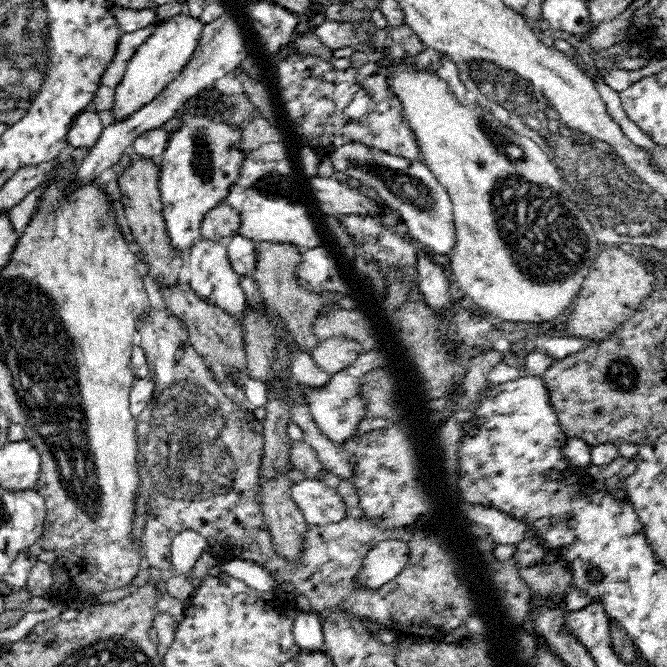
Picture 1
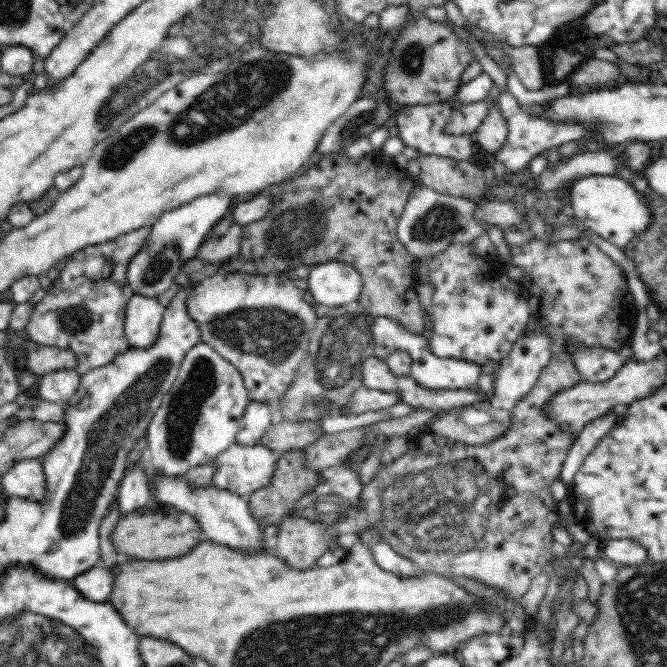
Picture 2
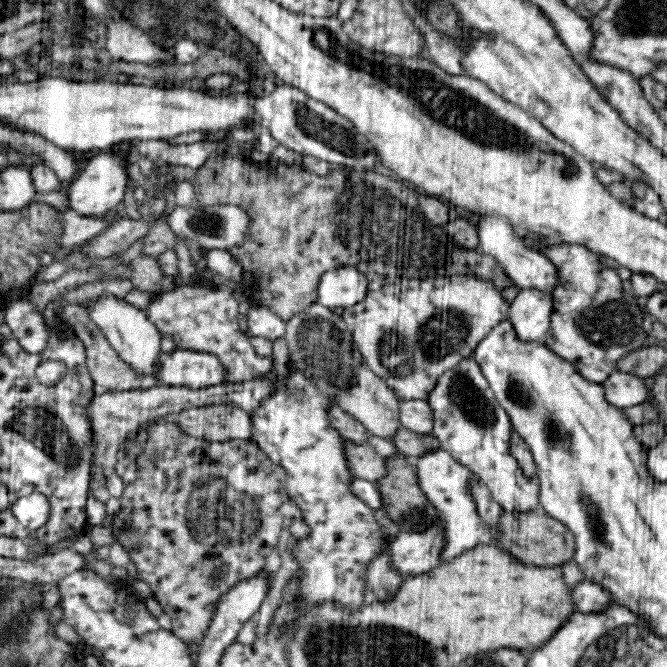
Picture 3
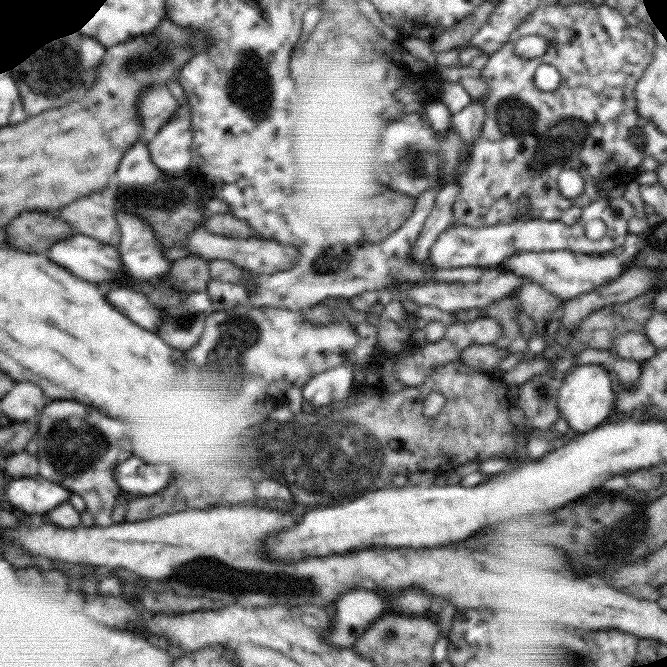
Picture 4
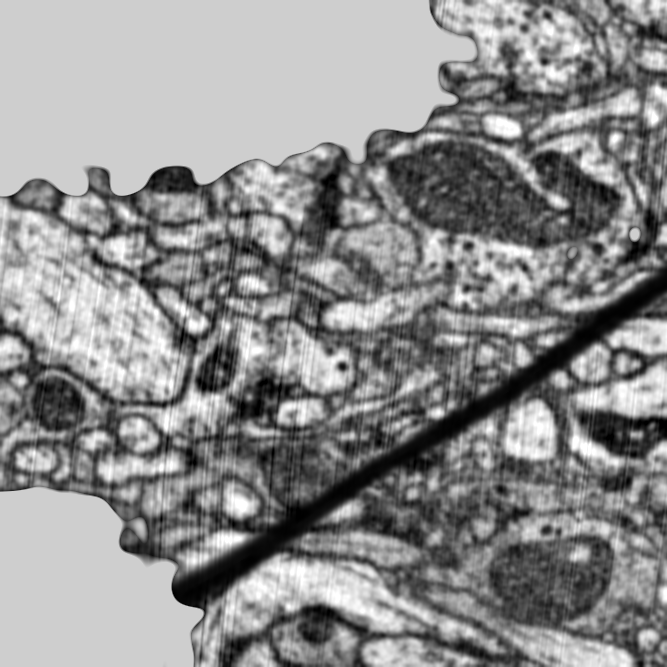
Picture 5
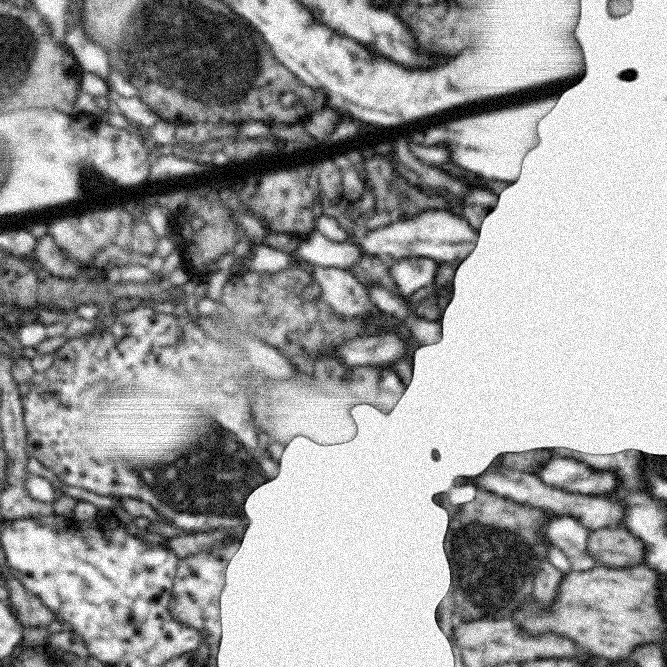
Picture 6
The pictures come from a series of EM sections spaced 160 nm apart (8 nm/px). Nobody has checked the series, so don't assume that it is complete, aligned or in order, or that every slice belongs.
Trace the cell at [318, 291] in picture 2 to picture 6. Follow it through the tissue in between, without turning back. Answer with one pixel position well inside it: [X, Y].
[409, 276]

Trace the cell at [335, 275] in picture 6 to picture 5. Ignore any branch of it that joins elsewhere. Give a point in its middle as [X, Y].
[240, 358]

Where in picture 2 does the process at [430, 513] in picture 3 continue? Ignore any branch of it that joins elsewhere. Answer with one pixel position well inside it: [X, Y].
[291, 481]

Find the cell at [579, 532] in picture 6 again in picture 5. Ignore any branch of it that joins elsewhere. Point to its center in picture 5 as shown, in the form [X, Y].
[80, 205]

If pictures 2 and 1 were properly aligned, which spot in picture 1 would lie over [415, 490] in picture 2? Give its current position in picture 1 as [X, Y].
[201, 426]

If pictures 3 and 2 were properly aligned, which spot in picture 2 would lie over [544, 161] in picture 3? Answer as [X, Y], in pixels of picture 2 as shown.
[122, 161]

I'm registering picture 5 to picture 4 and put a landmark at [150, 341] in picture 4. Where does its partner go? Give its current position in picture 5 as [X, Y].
[162, 323]

